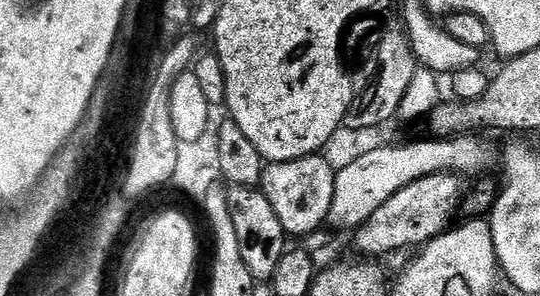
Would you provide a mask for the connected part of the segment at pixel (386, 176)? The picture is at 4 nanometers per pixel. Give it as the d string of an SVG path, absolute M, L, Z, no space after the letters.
M437 137L431 138L429 141L431 143L410 143L404 147L374 147L371 151L366 151L363 155L358 155L355 157L351 163L346 163L343 167L339 166L337 168L336 174L334 176L334 192L332 193L332 209L330 210L330 217L328 220L329 226L334 227L350 227L349 229L357 229L362 226L362 224L368 221L368 217L372 217L372 213L376 213L376 209L380 209L380 205L384 205L384 201L388 201L388 197L392 197L396 193L400 193L400 189L404 189L408 185L412 185L416 181L420 181L428 177L429 175L452 175L454 177L463 177L462 175L474 175L477 176L479 173L477 171L482 171L486 167L486 162L490 159L490 151L481 143L481 138L478 137L455 137L453 139L439 139Z

